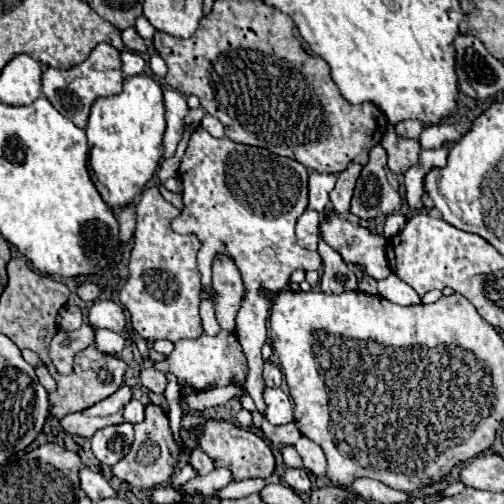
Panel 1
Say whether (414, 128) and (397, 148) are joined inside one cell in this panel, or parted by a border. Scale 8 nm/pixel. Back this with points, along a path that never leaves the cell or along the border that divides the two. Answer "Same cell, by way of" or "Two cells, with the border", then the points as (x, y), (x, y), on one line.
Two cells, with the border (395, 126), (396, 135), (399, 138), (418, 140)

